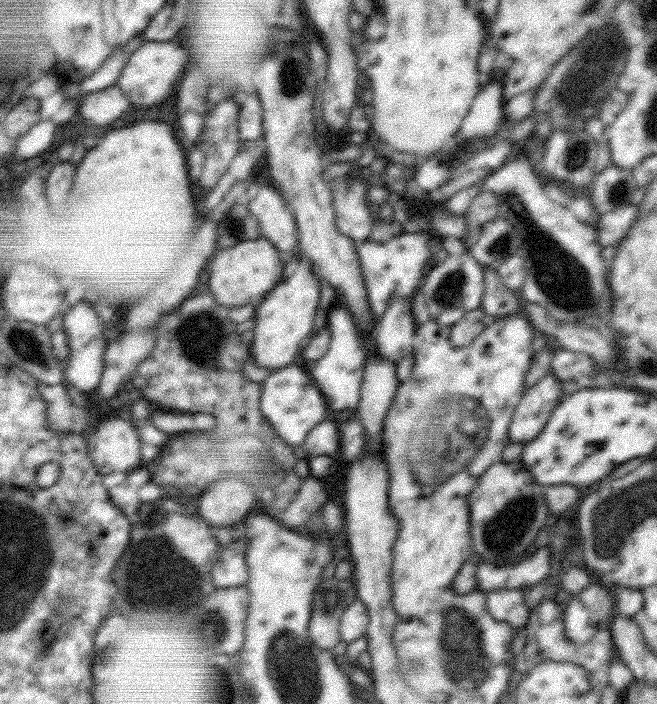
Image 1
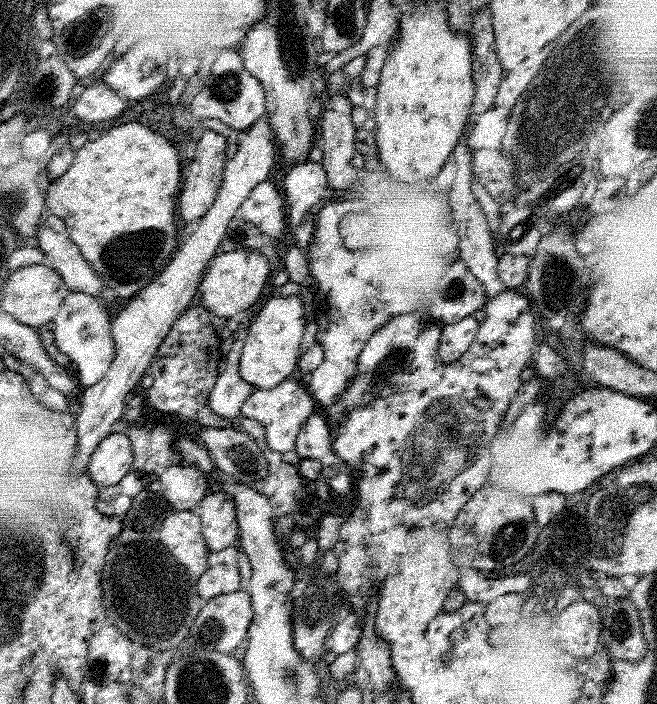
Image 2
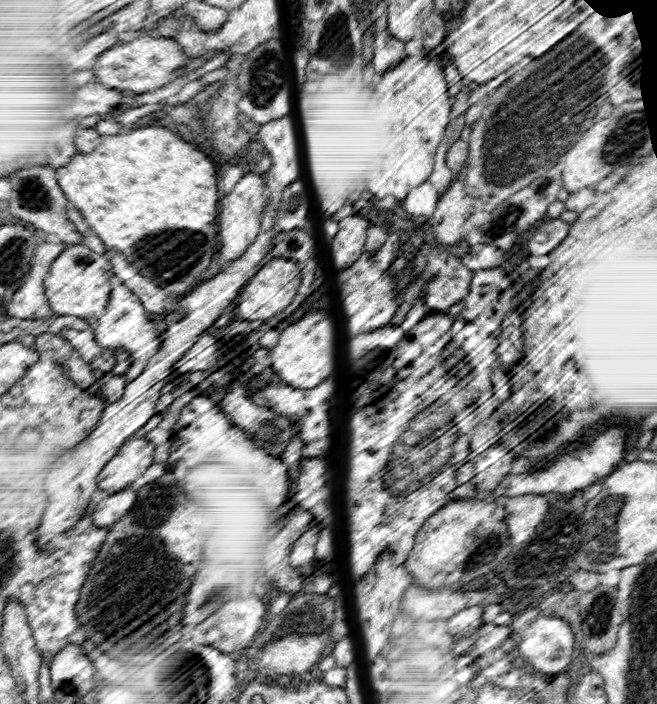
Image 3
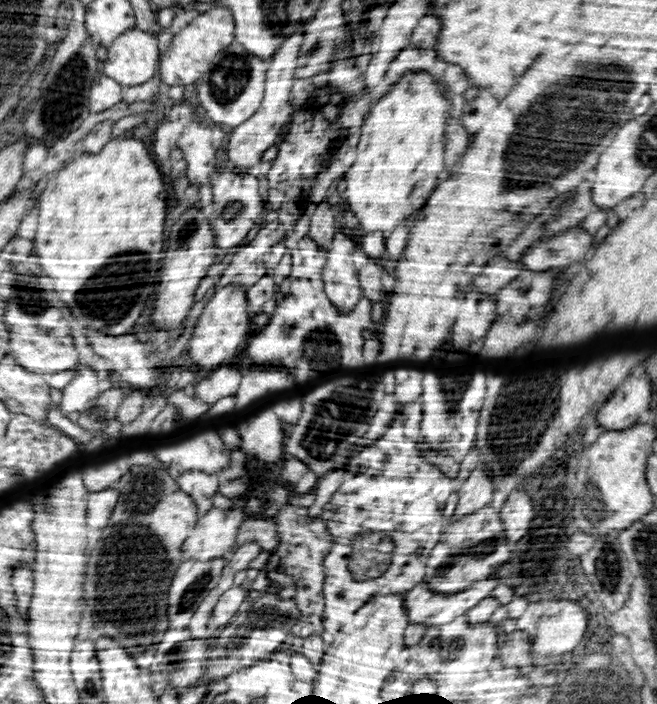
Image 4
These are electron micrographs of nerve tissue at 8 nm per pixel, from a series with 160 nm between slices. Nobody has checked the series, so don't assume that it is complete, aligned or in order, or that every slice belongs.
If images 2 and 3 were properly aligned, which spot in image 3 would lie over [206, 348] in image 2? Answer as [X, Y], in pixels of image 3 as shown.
[252, 341]

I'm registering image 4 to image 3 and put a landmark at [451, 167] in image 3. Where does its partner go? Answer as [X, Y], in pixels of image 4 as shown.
[459, 168]

